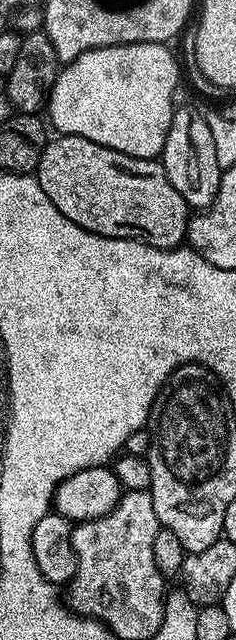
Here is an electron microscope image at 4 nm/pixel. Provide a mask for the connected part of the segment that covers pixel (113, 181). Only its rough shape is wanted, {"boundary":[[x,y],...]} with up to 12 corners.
{"boundary":[[57,135],[34,175],[106,238],[179,247],[188,203],[159,159]]}

